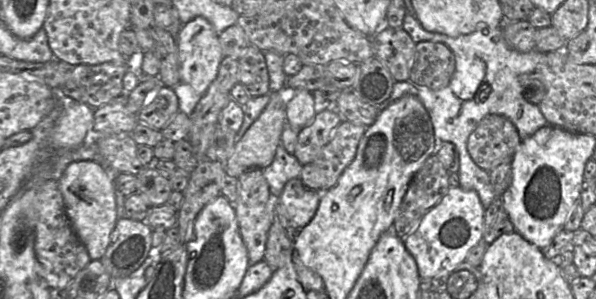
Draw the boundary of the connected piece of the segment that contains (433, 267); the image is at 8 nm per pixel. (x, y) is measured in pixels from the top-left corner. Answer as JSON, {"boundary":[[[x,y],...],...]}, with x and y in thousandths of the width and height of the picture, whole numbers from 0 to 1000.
{"boundary":[[[757,625],[750,649],[701,742],[696,766],[676,796],[676,813],[700,883],[703,926],[723,933],[738,916],[758,906],[767,886],[782,873],[785,843],[792,826],[810,806],[814,699],[799,639]]]}

